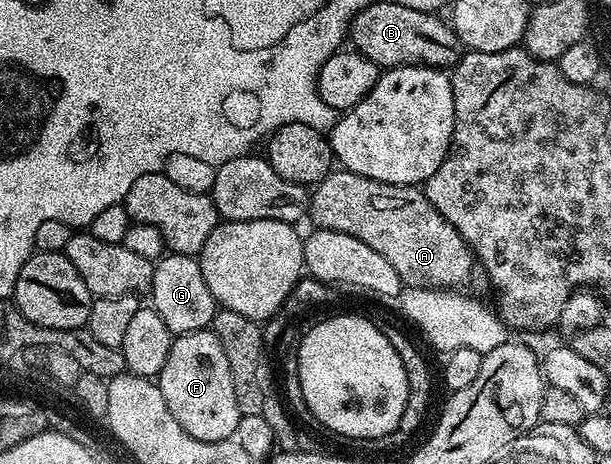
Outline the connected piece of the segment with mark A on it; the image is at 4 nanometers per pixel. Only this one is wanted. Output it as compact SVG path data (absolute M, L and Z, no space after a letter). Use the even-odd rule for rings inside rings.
M337 168L312 187L307 214L310 219L313 217L314 227L355 236L355 240L363 240L367 248L375 248L375 252L379 252L379 256L383 256L383 260L395 268L406 287L461 288L473 266L475 270L473 251L466 246L463 236L459 236L459 232L455 232L455 228L451 228L451 224L439 216L437 209L427 200L424 189L417 186L387 184Z

